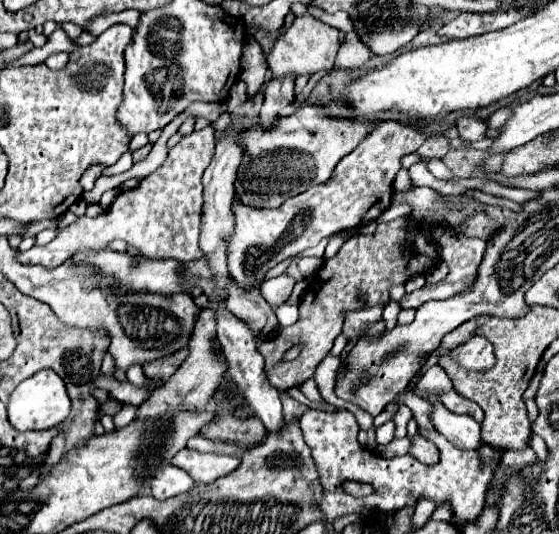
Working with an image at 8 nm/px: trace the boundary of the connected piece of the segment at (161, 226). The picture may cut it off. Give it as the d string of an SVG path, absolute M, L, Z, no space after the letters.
M213 127L193 131L185 135L173 149L161 167L147 175L137 189L119 193L113 207L99 217L79 217L77 223L59 231L57 239L49 245L33 245L29 251L19 251L17 259L23 265L41 265L55 269L81 249L105 249L109 241L121 239L127 245L137 247L149 259L175 259L179 263L201 259L201 249L197 247L197 235L201 225L201 177L205 167L209 167L215 153Z

